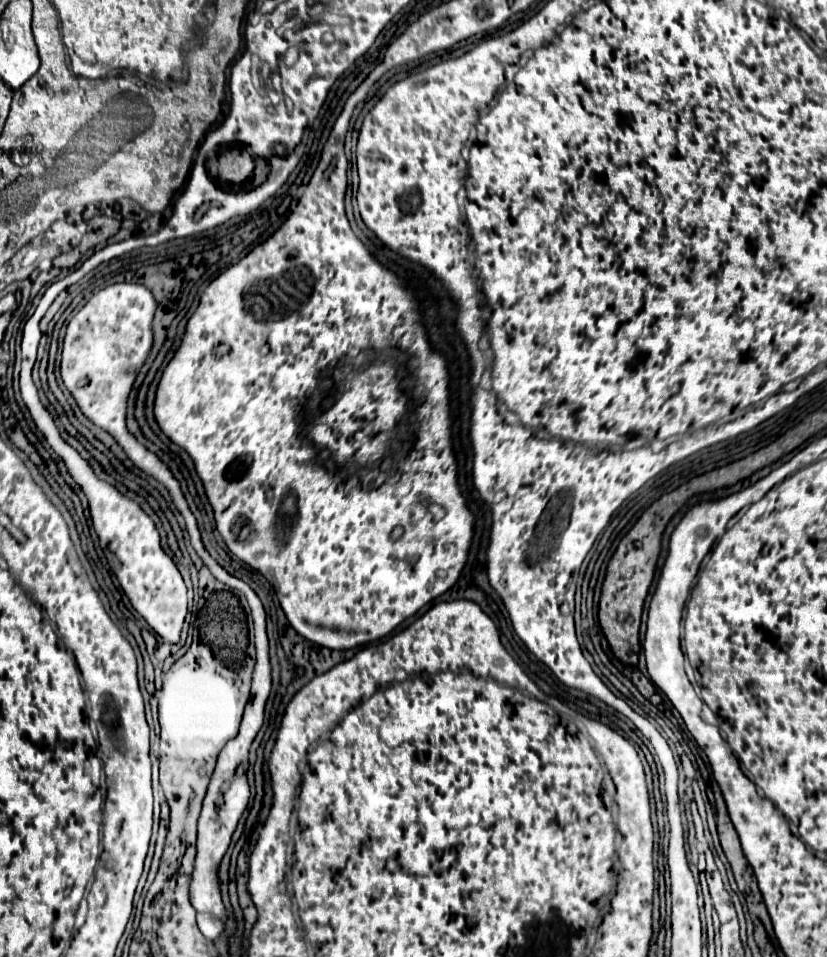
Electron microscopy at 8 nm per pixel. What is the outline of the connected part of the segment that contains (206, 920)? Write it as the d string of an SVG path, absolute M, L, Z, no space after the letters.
M198 912L196 922L198 922L200 932L202 932L208 940L216 939L216 936L224 930L224 924L222 924L220 920L216 920L214 914L208 914L208 912Z

